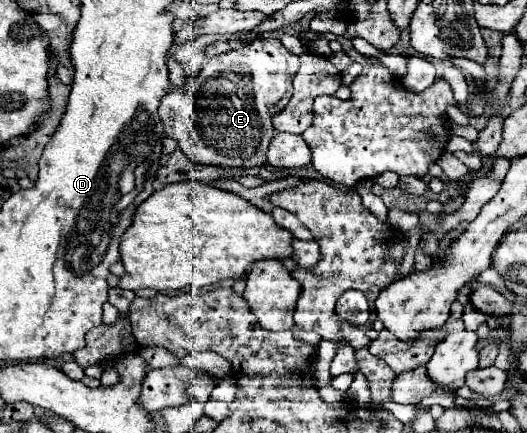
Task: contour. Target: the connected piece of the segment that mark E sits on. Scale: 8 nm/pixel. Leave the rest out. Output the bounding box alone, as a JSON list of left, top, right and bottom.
[159,38,299,168]

